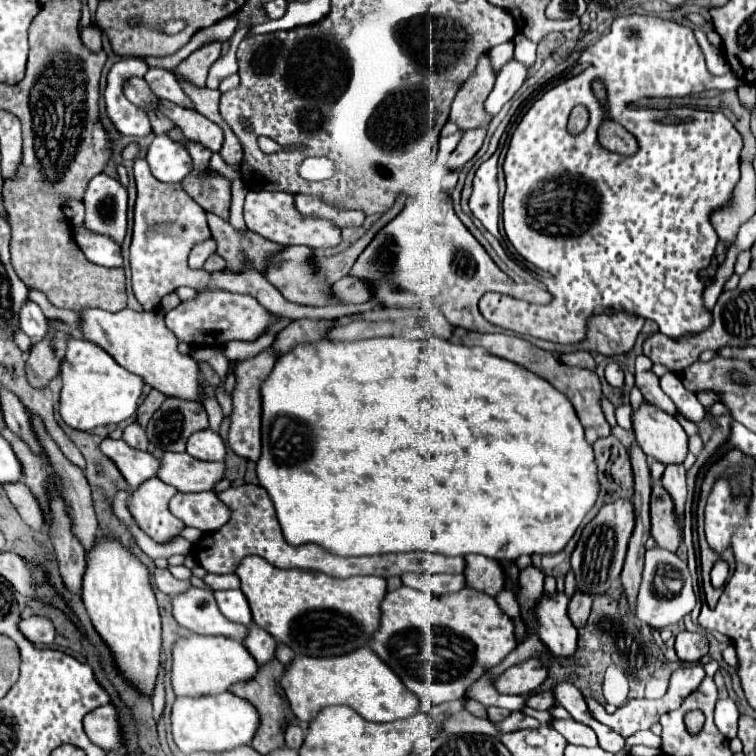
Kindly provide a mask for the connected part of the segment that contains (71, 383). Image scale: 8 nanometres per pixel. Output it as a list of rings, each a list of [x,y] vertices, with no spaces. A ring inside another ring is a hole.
[[[74,340],[66,348],[66,356],[60,368],[62,392],[60,392],[60,416],[64,424],[76,430],[90,430],[104,424],[118,424],[128,420],[136,412],[136,402],[142,394],[142,378],[124,370],[116,360],[86,340]]]

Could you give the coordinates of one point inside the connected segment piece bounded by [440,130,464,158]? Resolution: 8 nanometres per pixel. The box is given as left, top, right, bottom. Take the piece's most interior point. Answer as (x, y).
(448, 144)

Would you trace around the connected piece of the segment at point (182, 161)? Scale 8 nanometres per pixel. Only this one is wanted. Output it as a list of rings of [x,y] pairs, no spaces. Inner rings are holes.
[[[158,134],[154,138],[146,160],[160,182],[180,182],[192,170],[192,158],[184,144],[170,140],[168,134]]]

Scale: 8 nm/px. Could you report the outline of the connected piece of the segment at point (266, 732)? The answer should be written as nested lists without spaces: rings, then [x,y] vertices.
[[[276,658],[270,662],[270,666],[258,666],[258,674],[250,682],[238,682],[230,686],[230,692],[250,700],[250,704],[262,714],[262,726],[258,730],[258,736],[252,738],[252,748],[260,754],[268,754],[284,744],[284,726],[286,726],[286,708],[284,708],[284,698],[282,698],[282,688],[280,688],[280,678],[284,674],[284,664],[280,664]]]

